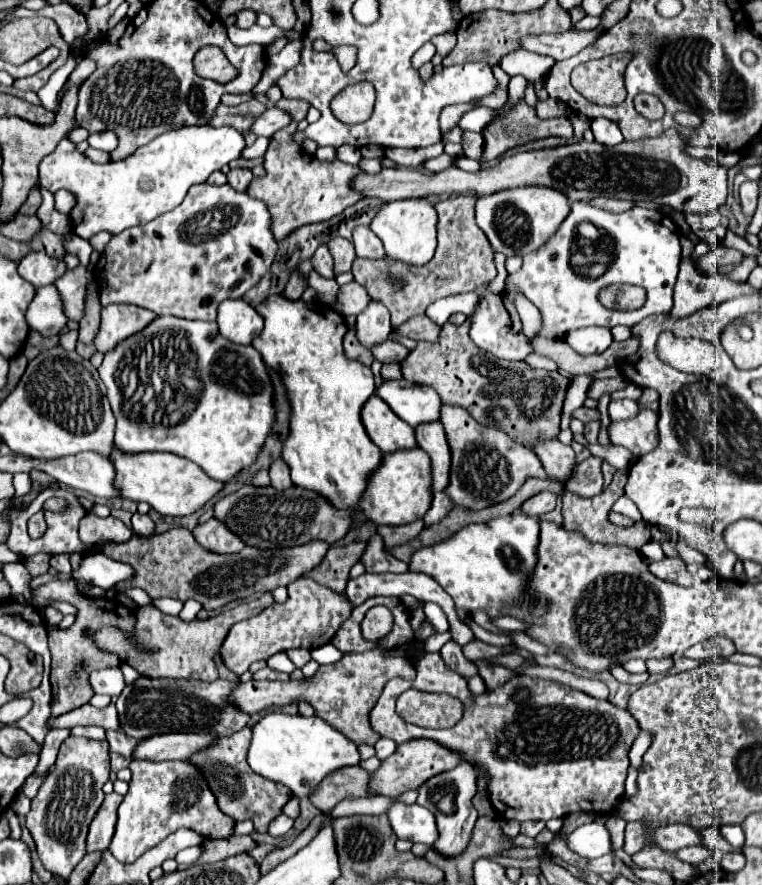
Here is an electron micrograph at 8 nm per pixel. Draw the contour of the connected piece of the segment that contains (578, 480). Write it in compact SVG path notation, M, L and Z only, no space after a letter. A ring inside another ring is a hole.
M589 457L581 461L573 473L573 479L565 483L567 489L579 493L581 497L593 497L603 491L603 475L601 475L601 459Z

